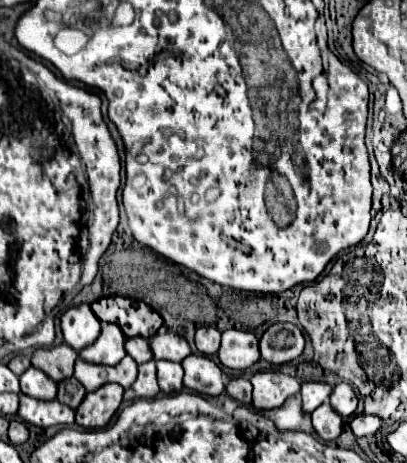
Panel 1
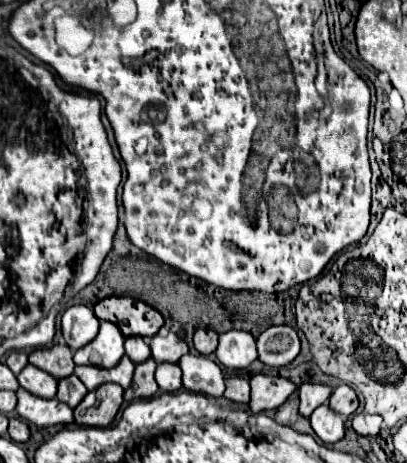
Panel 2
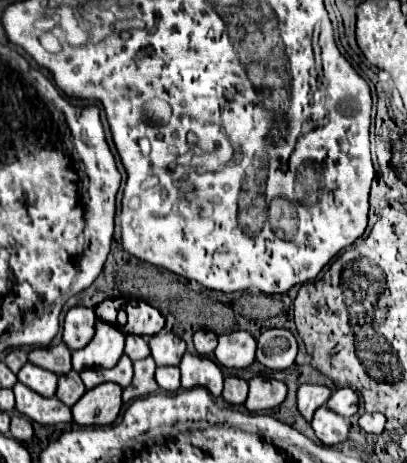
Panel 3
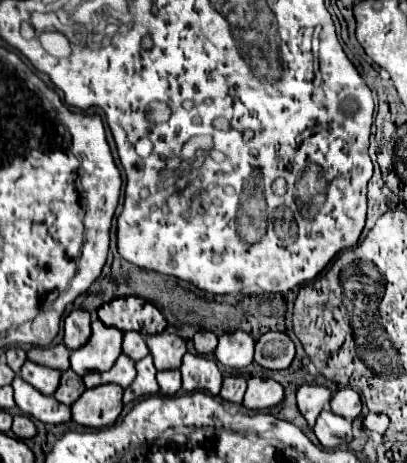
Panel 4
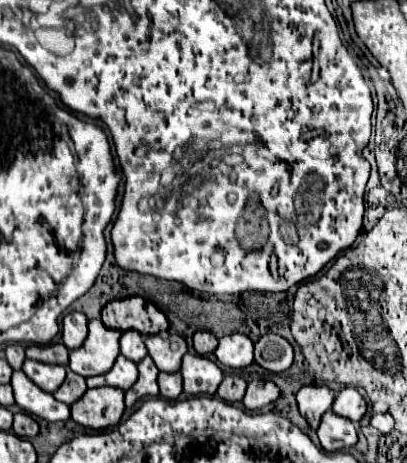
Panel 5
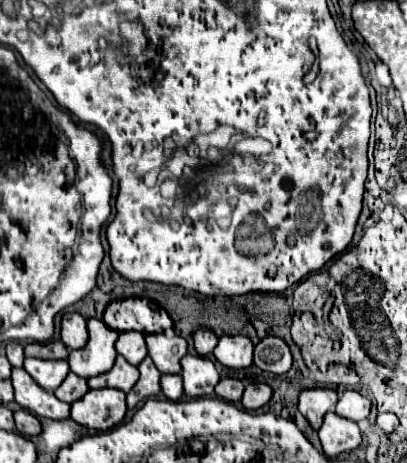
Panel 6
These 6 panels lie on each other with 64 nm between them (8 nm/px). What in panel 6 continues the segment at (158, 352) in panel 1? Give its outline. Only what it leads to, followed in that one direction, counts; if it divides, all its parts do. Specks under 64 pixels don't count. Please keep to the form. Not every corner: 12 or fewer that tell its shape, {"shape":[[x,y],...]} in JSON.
{"shape":[[146,336],[148,356],[162,374],[180,374],[186,340]]}

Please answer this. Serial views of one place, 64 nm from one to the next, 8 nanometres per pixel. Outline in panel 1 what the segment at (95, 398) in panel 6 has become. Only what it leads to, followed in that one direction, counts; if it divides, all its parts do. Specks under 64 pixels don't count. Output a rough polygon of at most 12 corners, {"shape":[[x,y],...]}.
{"shape":[[104,384],[76,408],[76,424],[102,428],[122,402],[120,384]]}

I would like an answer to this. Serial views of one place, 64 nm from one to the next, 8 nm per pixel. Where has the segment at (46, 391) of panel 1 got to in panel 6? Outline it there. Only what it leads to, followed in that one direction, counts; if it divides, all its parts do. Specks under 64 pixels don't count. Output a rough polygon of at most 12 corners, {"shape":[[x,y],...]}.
{"shape":[[26,358],[24,370],[48,392],[70,372],[68,360]]}

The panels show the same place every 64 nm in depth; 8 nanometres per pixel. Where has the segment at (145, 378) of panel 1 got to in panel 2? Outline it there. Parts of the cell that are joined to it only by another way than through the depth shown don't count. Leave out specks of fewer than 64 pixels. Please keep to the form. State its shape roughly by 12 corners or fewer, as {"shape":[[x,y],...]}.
{"shape":[[152,358],[136,364],[134,380],[124,400],[158,394]]}

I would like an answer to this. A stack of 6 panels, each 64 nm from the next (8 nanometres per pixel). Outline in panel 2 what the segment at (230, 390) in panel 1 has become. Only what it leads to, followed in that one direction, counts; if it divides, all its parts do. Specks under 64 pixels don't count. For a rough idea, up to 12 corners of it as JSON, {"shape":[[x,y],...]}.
{"shape":[[228,378],[224,396],[230,402],[246,404],[250,386],[244,378]]}

